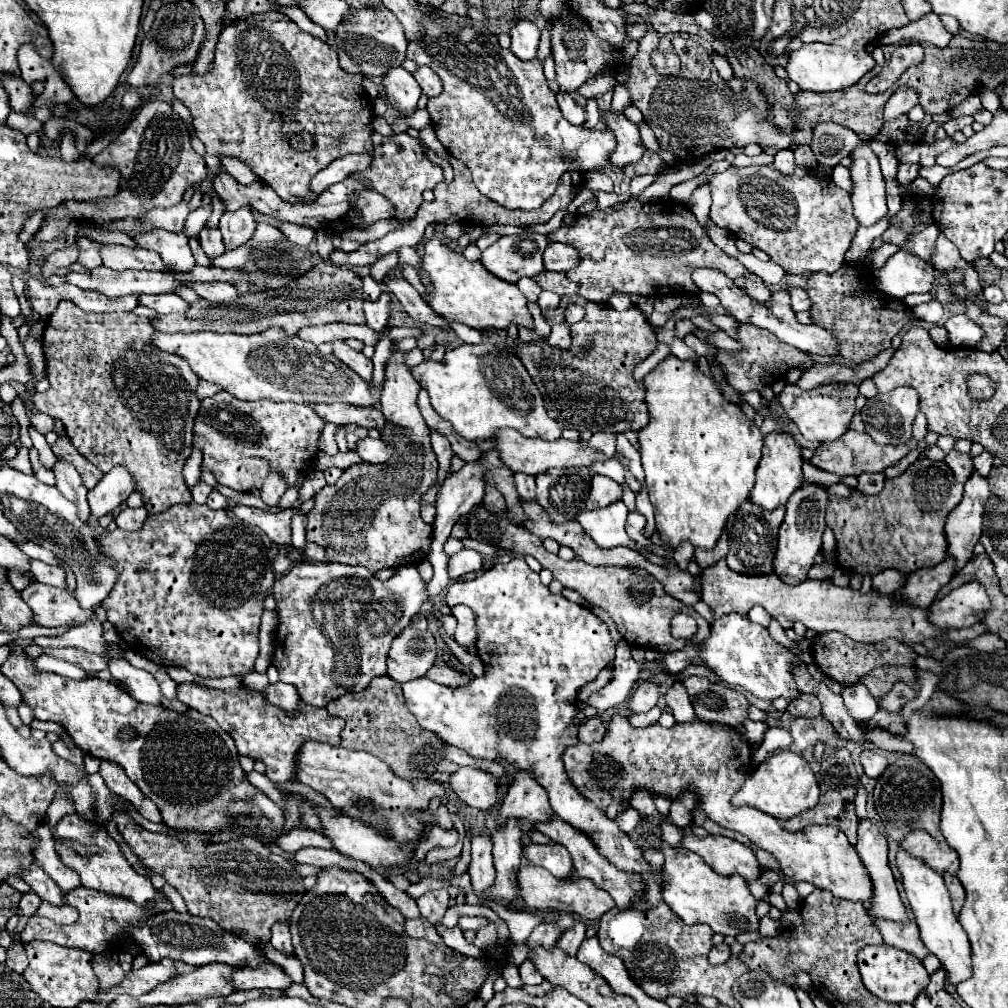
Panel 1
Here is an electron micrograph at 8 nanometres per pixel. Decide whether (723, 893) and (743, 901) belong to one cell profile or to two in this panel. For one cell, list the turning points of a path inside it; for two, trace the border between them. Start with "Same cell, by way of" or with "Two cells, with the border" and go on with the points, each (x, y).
Same cell, by way of (732, 896)

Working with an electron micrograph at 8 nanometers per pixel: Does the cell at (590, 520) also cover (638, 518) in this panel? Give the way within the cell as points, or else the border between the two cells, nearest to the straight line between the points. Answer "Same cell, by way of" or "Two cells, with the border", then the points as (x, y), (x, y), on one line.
Two cells, with the border (629, 511), (625, 526), (626, 533), (628, 534), (628, 537), (630, 537), (630, 539), (633, 539), (640, 546)

